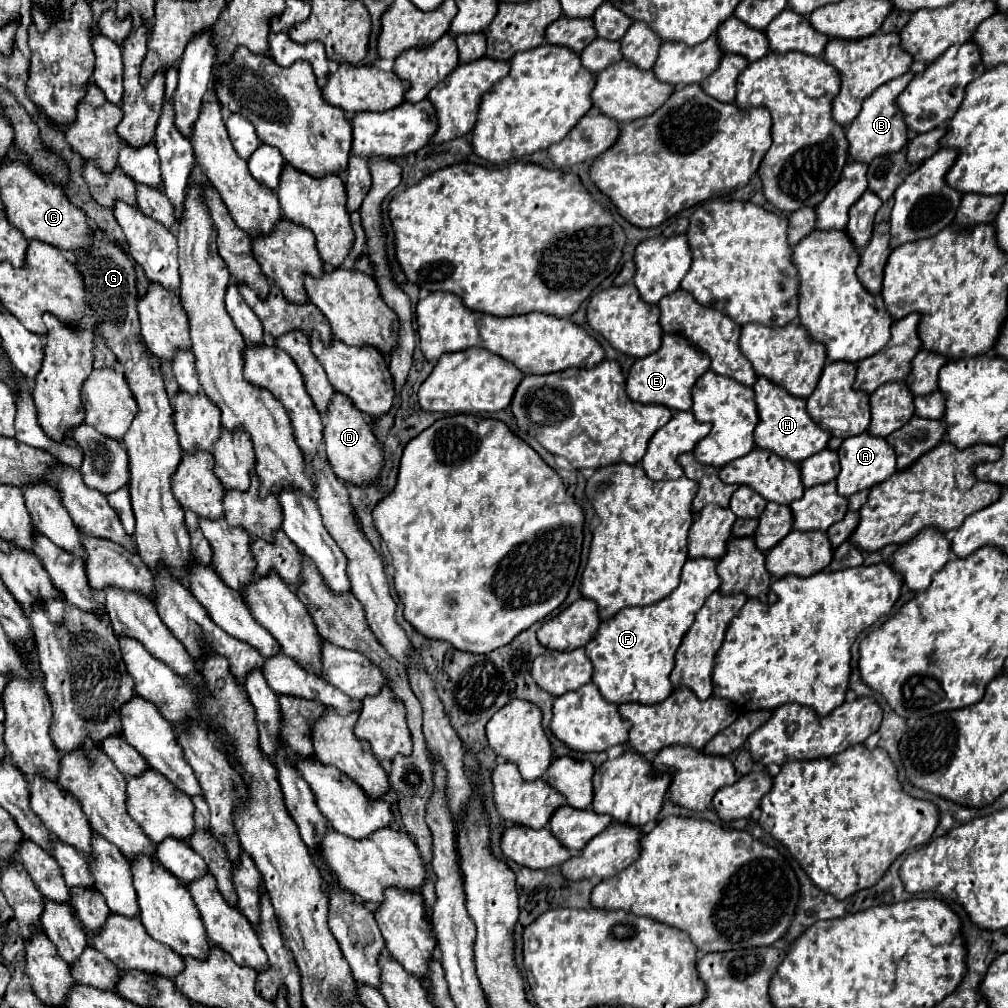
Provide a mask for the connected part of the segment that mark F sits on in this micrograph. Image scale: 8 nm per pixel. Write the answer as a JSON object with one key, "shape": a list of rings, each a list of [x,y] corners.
{"shape":[[[689,558],[673,594],[647,608],[623,608],[611,620],[601,622],[597,638],[585,646],[585,654],[593,662],[593,682],[605,700],[615,704],[657,704],[673,692],[669,674],[675,666],[675,652],[699,608],[721,584],[715,566],[717,562],[711,558]]]}

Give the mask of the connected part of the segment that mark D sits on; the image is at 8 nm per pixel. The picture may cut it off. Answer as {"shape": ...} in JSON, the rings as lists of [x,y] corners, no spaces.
{"shape":[[[335,394],[331,400],[325,414],[323,438],[327,444],[327,458],[343,482],[361,486],[375,484],[379,480],[383,470],[383,446],[375,438],[371,424],[365,422],[365,414],[359,412],[345,394]]]}

